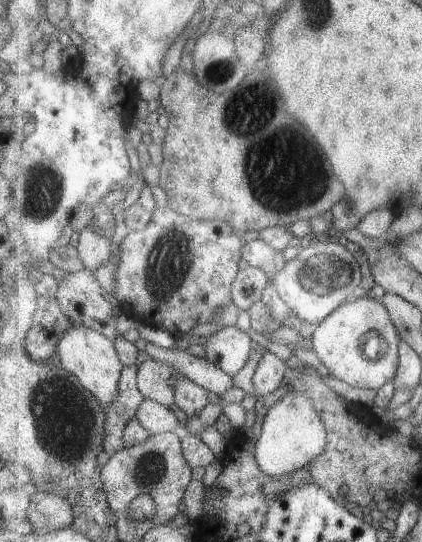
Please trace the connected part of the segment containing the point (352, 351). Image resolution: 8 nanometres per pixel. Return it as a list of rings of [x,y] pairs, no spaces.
[[[373,297],[351,299],[337,307],[336,311],[319,327],[313,336],[313,349],[329,370],[329,374],[357,389],[381,392],[389,383],[396,381],[402,358],[400,357],[400,332],[387,307]]]

